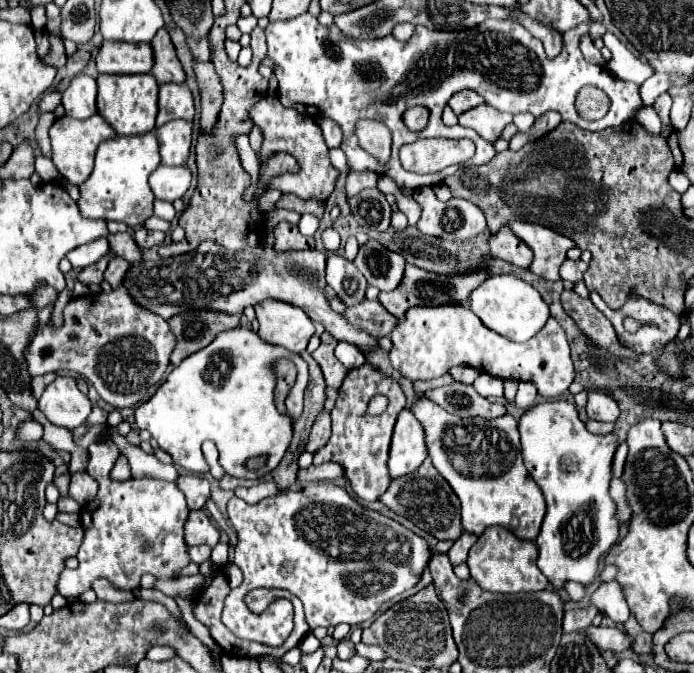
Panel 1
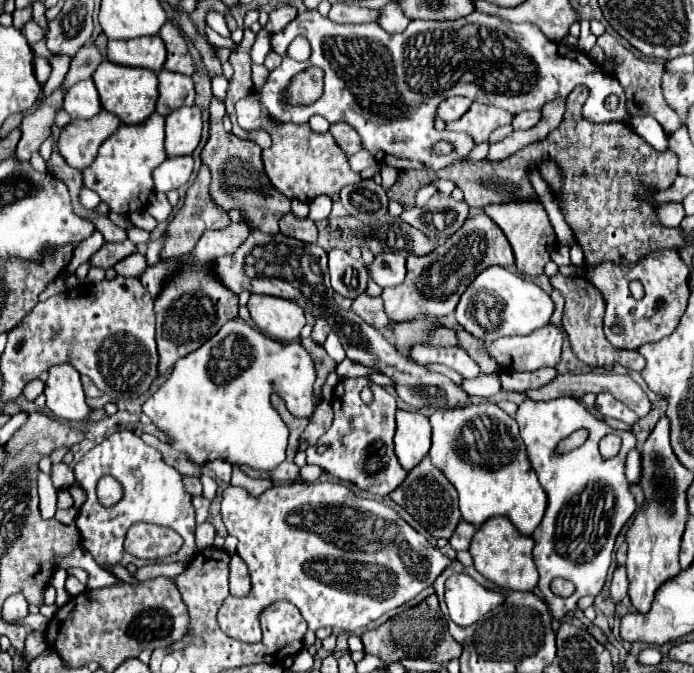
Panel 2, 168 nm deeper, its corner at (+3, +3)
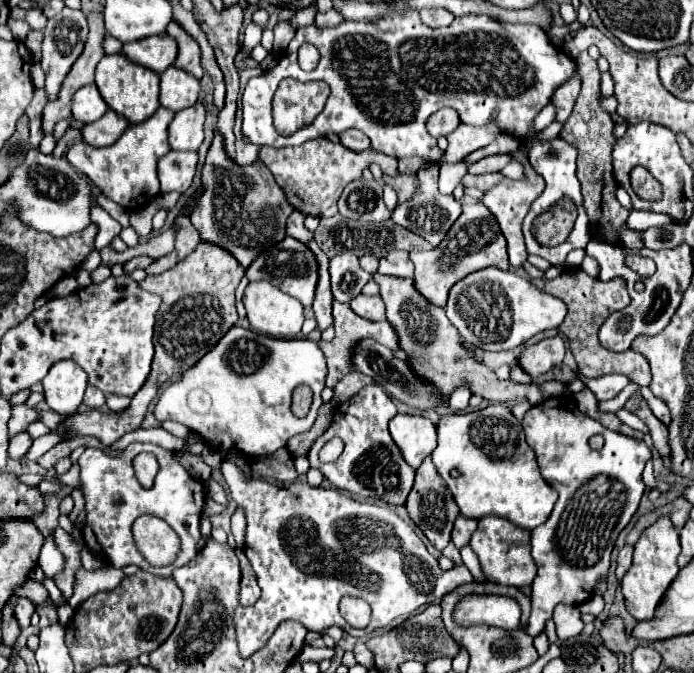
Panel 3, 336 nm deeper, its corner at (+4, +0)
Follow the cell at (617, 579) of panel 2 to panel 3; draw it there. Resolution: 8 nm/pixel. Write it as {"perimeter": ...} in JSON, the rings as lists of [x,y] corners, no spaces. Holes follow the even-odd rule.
{"perimeter":[[[624,546],[622,550],[620,550],[620,554],[618,554],[618,568],[616,568],[616,576],[618,578],[622,578],[624,576],[624,572],[630,568],[630,564],[632,564],[632,552],[634,552],[634,546]]]}

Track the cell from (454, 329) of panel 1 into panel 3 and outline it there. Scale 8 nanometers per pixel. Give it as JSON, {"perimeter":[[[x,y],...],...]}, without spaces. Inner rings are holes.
{"perimeter":[[[560,336],[546,338],[534,346],[528,346],[520,356],[520,366],[532,378],[552,370],[564,360],[564,340]]]}

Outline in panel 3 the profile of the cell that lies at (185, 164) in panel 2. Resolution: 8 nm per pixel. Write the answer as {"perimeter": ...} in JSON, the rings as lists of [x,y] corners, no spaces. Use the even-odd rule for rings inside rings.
{"perimeter":[[[168,152],[158,162],[158,178],[162,184],[162,192],[186,192],[192,186],[194,174],[198,166],[196,152]]]}

